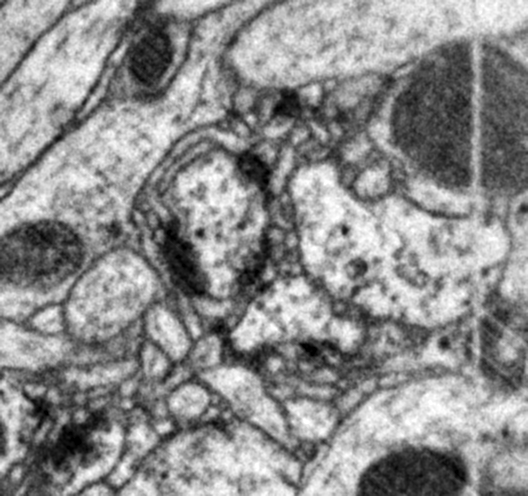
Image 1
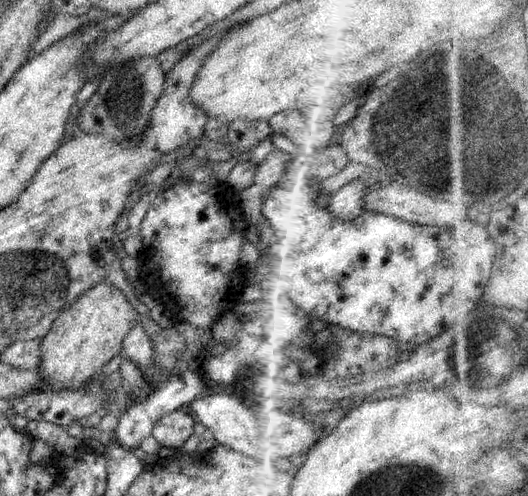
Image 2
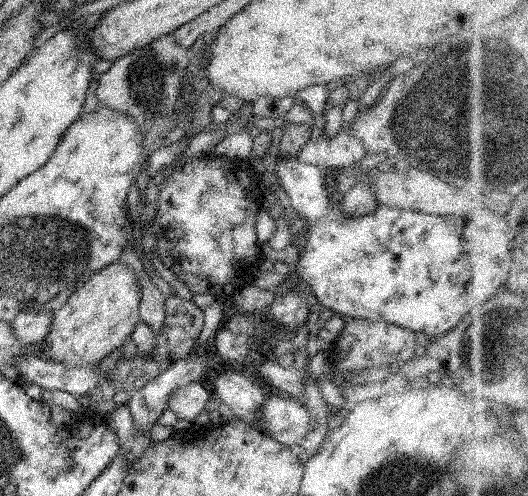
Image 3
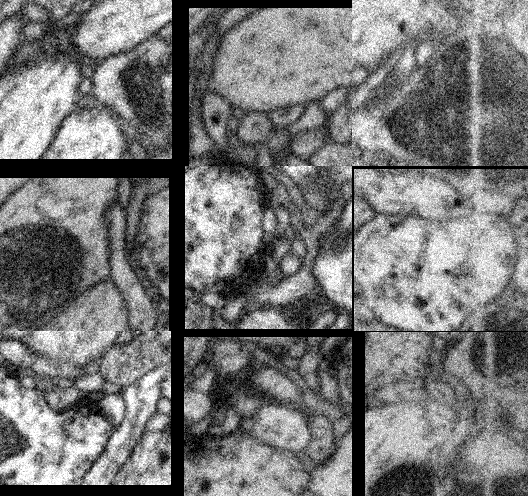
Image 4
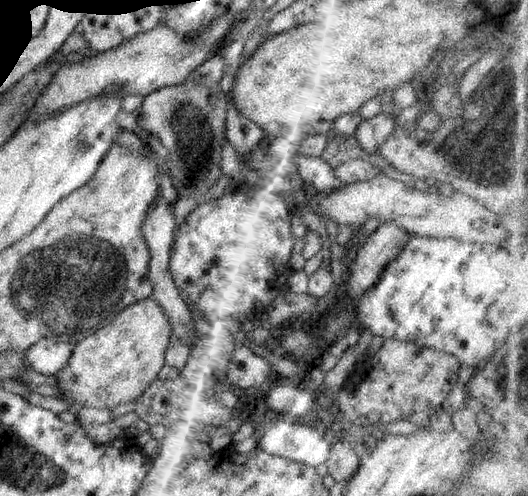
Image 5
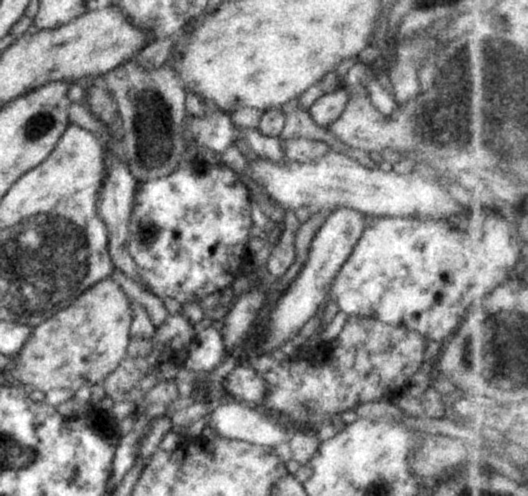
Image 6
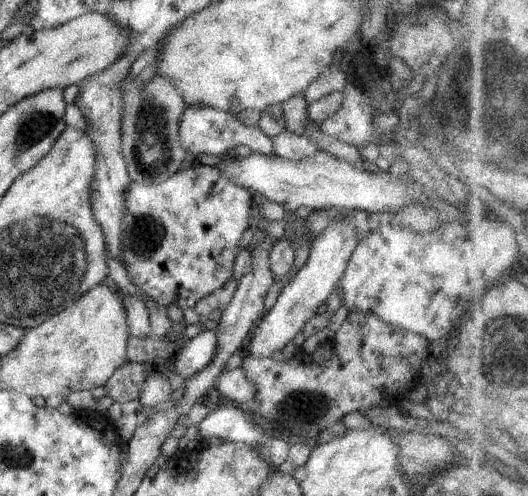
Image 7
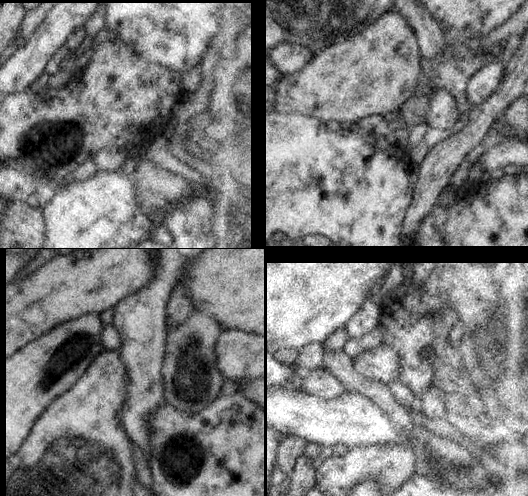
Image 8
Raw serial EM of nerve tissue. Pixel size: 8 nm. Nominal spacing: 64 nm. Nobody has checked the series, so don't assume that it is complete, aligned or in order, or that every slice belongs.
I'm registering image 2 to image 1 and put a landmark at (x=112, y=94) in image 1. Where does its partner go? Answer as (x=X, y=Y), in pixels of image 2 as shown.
(x=89, y=124)

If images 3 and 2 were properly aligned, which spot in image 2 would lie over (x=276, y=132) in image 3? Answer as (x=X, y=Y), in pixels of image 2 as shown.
(x=254, y=158)

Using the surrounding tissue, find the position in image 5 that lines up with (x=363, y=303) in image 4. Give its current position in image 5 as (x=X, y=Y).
(x=400, y=322)

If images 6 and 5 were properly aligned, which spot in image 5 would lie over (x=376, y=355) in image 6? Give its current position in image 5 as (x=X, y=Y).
(x=412, y=377)

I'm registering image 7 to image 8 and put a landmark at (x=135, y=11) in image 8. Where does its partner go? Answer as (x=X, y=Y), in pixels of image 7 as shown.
(x=381, y=276)

